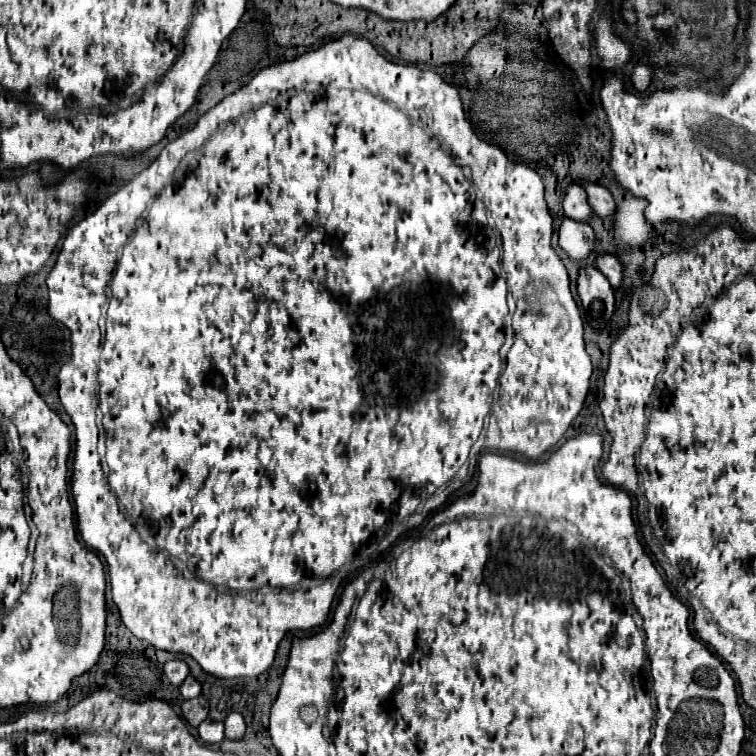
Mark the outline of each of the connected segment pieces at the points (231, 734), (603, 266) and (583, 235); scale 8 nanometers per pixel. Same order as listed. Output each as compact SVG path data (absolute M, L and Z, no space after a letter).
M233 712L225 718L225 736L227 740L241 740L245 736L245 720L239 712Z
M603 254L597 258L597 268L605 274L605 278L611 282L611 286L617 290L623 284L623 266L617 256Z
M565 218L559 228L559 246L573 262L583 262L595 250L597 234L589 224Z

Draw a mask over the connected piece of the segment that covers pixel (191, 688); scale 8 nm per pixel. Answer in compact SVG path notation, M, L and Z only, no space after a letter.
M187 676L185 682L181 684L181 696L187 698L187 700L201 696L201 684L193 676Z

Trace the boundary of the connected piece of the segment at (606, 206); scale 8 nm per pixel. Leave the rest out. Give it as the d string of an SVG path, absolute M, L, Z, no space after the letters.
M587 182L585 184L585 190L589 194L589 202L591 202L591 208L597 216L601 218L611 218L617 210L617 204L613 200L613 196L609 194L609 190L605 186L599 186L599 184L593 184L593 182Z

